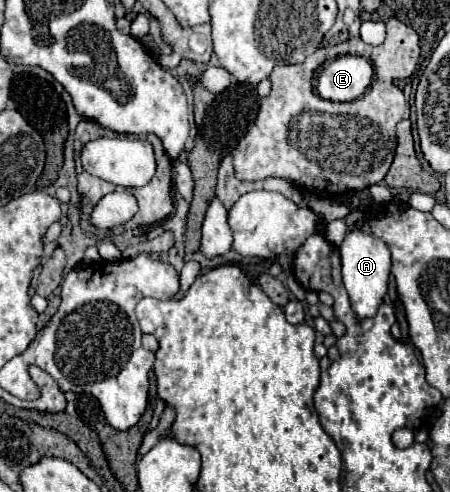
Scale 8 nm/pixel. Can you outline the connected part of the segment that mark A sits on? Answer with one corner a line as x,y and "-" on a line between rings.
353,229
345,235
339,251
341,251
341,265
343,265
343,269
341,269
343,285
349,293
353,311
357,313
359,319
375,315
377,307
381,305
381,301
387,293
389,275
391,275
391,255
389,255
387,245
377,237
363,233
361,229

